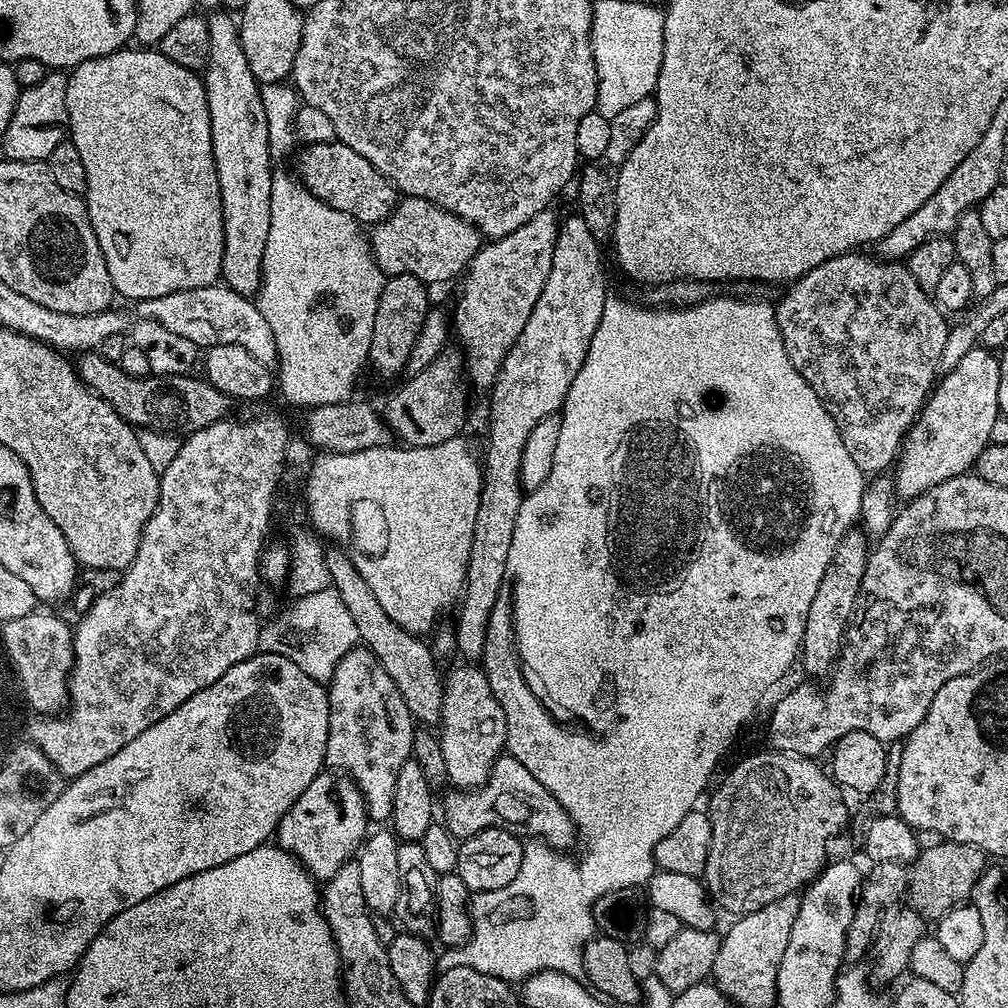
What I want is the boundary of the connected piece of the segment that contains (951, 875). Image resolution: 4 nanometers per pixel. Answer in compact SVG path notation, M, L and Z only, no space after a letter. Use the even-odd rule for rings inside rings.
M932 842L923 849L910 865L910 875L906 885L906 896L910 907L921 913L928 922L942 919L947 912L954 910L959 904L971 901L982 873L985 871L986 854L978 846L970 846L966 842Z

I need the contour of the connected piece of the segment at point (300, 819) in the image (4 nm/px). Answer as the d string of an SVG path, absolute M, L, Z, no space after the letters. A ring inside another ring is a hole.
M321 770L314 782L302 790L298 802L286 810L282 822L278 822L274 840L309 872L313 880L323 882L334 878L344 863L355 857L369 831L368 807L356 783L349 776Z

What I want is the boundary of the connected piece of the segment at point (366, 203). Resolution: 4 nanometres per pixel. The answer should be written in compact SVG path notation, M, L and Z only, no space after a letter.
M335 139L321 144L304 144L299 152L295 175L306 186L306 190L322 198L326 206L334 206L334 210L350 214L350 218L362 226L381 224L395 210L398 203L395 186L378 170L374 170L374 166L370 166L370 162L366 162L358 150L350 150L350 146Z

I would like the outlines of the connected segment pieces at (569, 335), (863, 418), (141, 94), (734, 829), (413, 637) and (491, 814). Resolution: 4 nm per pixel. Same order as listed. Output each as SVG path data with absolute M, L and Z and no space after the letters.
M578 214L563 217L554 242L550 278L530 310L530 319L522 334L510 346L506 358L490 389L492 417L488 420L488 449L482 452L484 481L478 515L474 518L474 539L470 542L470 562L466 566L464 591L458 600L460 613L454 619L456 651L465 661L476 662L484 655L486 626L494 602L502 598L509 575L510 542L525 493L520 487L522 450L530 430L542 418L559 413L564 407L574 378L586 362L594 330L602 322L604 304L610 299L608 280L604 277L601 241L590 234L590 226Z
M848 252L844 256L835 256L822 262L822 266L814 266L814 270L810 270L799 280L791 281L790 287L787 289L789 292L781 298L780 304L775 305L776 321L778 330L782 334L784 349L794 370L798 370L802 374L802 378L806 378L810 390L814 390L814 394L818 394L818 398L826 406L830 418L834 418L834 422L838 426L838 434L842 438L842 446L846 446L850 458L854 458L854 463L858 465L858 470L862 470L866 474L884 474L887 473L884 472L887 468L889 471L895 465L904 443L904 437L908 435L908 429L916 421L924 406L924 401L928 399L937 383L940 359L942 350L946 346L946 334L950 324L949 321L944 321L945 313L938 307L935 299L925 292L924 288L918 286L918 282L914 282L914 274L910 274L907 263L877 258L875 255L873 255L874 257L860 255L864 254Z
M125 46L116 52L111 52L98 58L90 58L82 62L78 67L71 69L67 73L68 85L66 86L66 102L68 103L68 130L70 139L74 146L78 146L78 154L82 157L82 162L86 165L86 184L88 190L86 193L86 203L88 206L88 217L92 223L94 234L98 238L98 246L102 246L102 254L106 258L106 270L110 270L113 289L120 292L129 302L137 300L149 300L150 298L162 298L162 294L174 294L178 290L194 290L202 286L210 286L221 279L220 271L222 270L222 250L224 249L224 223L222 222L222 190L218 188L218 170L214 164L214 146L212 145L212 134L210 132L210 110L206 100L206 90L201 73L186 70L186 66L178 66L178 62L170 62L170 58L163 56L159 50L149 50L144 46Z
M763 751L756 752L753 756L748 756L745 760L738 761L729 770L728 777L717 786L716 793L712 797L710 797L711 795L707 797L707 800L709 799L706 811L708 813L708 821L710 822L710 850L706 854L706 866L704 867L702 883L710 897L711 903L717 909L725 908L726 911L732 912L731 914L736 916L745 916L747 912L758 910L770 902L778 902L778 898L786 898L786 894L791 892L799 893L801 889L811 884L826 867L826 861L829 859L828 843L843 830L844 824L846 828L850 820L850 808L848 810L847 806L844 805L843 798L840 797L842 795L841 789L825 769L823 772L816 765L819 763L813 757L799 756L789 752Z
M328 546L324 549L326 570L330 570L332 583L330 587L342 598L347 612L352 616L354 626L358 626L360 644L370 649L378 658L382 670L394 678L394 686L398 686L398 694L402 694L402 702L406 702L406 710L410 710L413 721L420 726L436 726L440 723L442 710L442 694L444 681L438 662L432 655L431 647L424 644L419 635L408 632L386 610L382 610L382 602L374 598L374 590L366 583L366 578L358 574L358 566L354 566L348 553L339 546Z
M502 754L494 762L488 781L481 788L452 790L444 800L442 823L453 836L467 838L476 832L497 827L498 822L513 829L525 828L529 837L543 840L557 850L568 850L577 839L577 830L566 810L518 758Z

